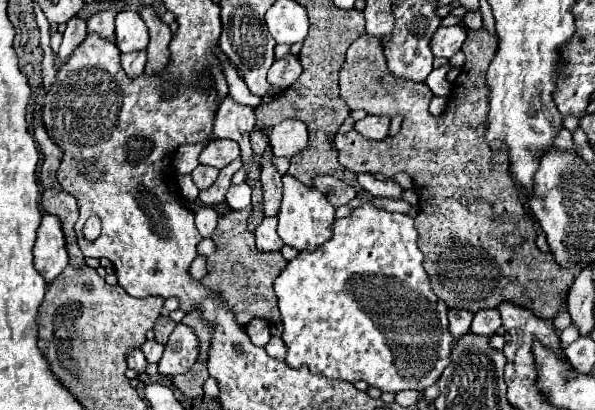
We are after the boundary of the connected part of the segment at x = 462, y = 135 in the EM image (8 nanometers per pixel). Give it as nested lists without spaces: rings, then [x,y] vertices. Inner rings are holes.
[[[483,28],[467,32],[467,40],[463,44],[465,64],[461,66],[459,76],[453,82],[453,92],[449,96],[445,112],[441,116],[433,116],[429,112],[429,102],[433,98],[431,88],[427,84],[415,84],[411,80],[395,80],[385,64],[379,40],[371,40],[371,36],[363,34],[347,50],[347,58],[339,74],[341,96],[353,110],[363,108],[368,114],[389,118],[395,118],[399,114],[403,118],[403,124],[399,134],[381,142],[367,140],[355,130],[337,134],[335,148],[339,150],[339,162],[351,172],[381,172],[387,178],[393,178],[399,172],[411,176],[415,194],[419,196],[419,214],[415,218],[415,228],[419,232],[419,250],[425,256],[423,266],[429,274],[433,292],[449,308],[479,312],[497,308],[503,302],[513,302],[515,306],[529,308],[539,318],[551,320],[561,306],[561,292],[567,292],[573,276],[569,272],[563,272],[555,264],[553,256],[543,254],[535,246],[533,220],[527,216],[515,184],[507,180],[507,156],[499,156],[499,160],[491,164],[491,148],[487,148],[487,140],[483,140],[483,116],[487,116],[485,72],[491,56],[495,54],[495,48],[497,36],[487,34]]]

